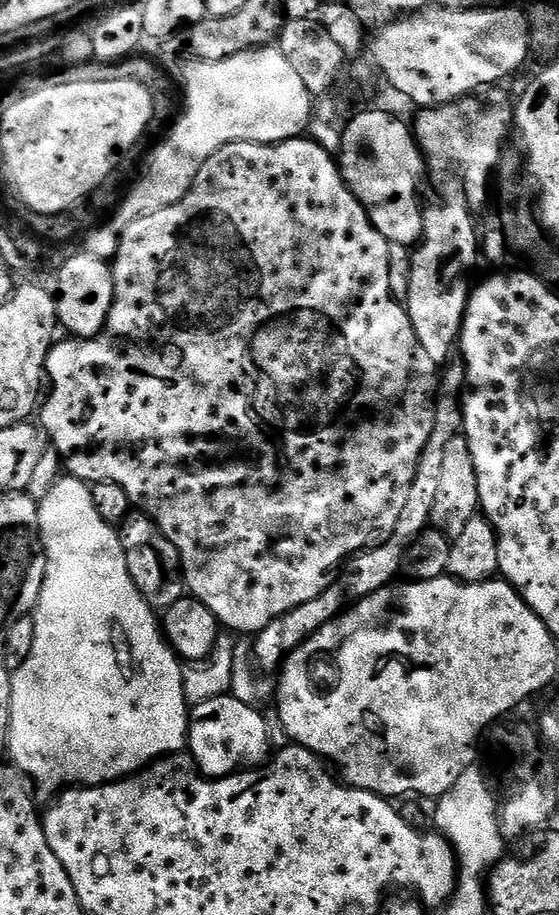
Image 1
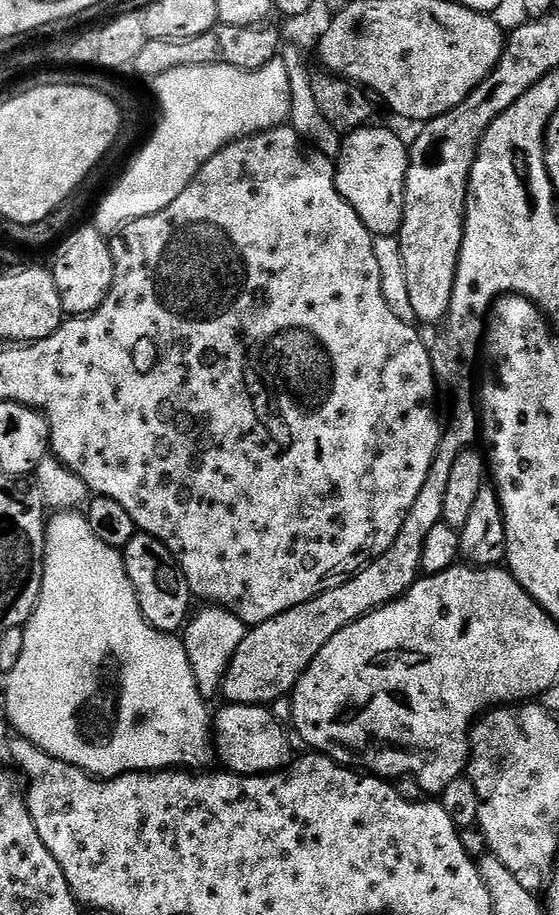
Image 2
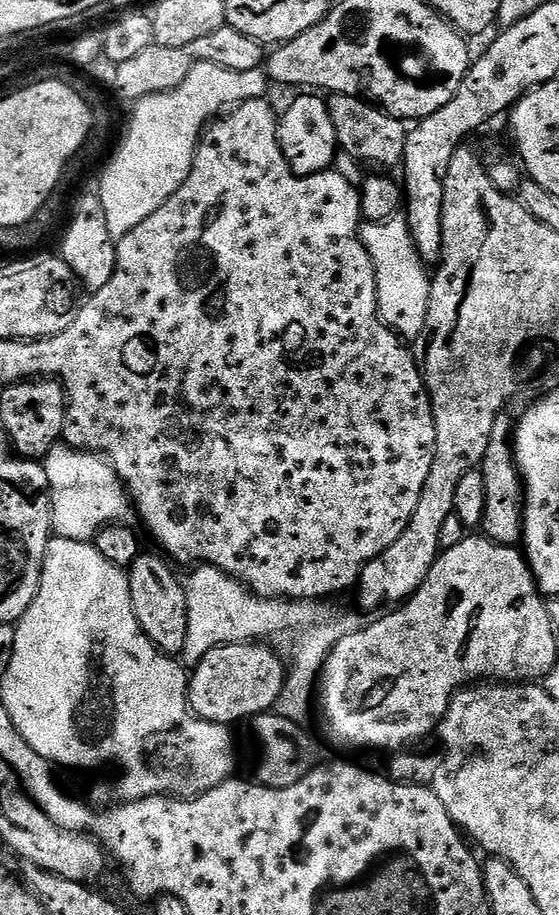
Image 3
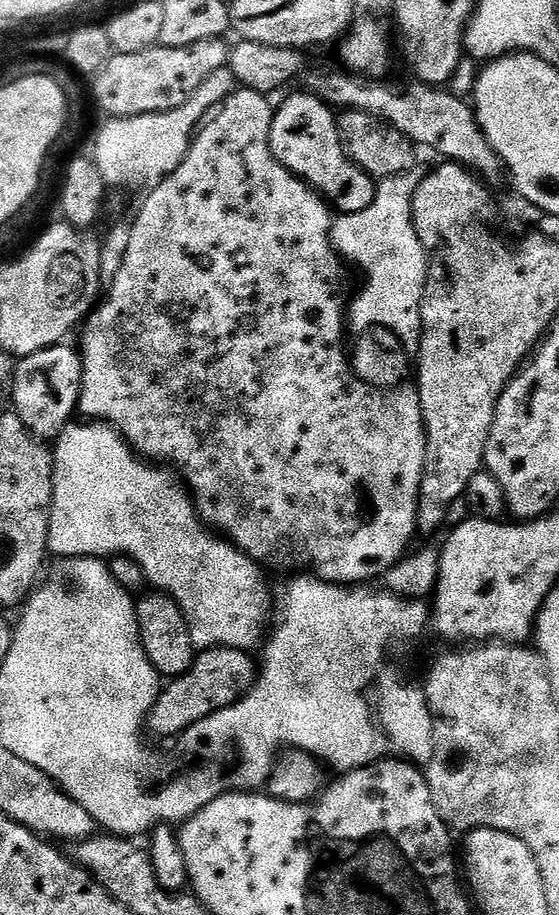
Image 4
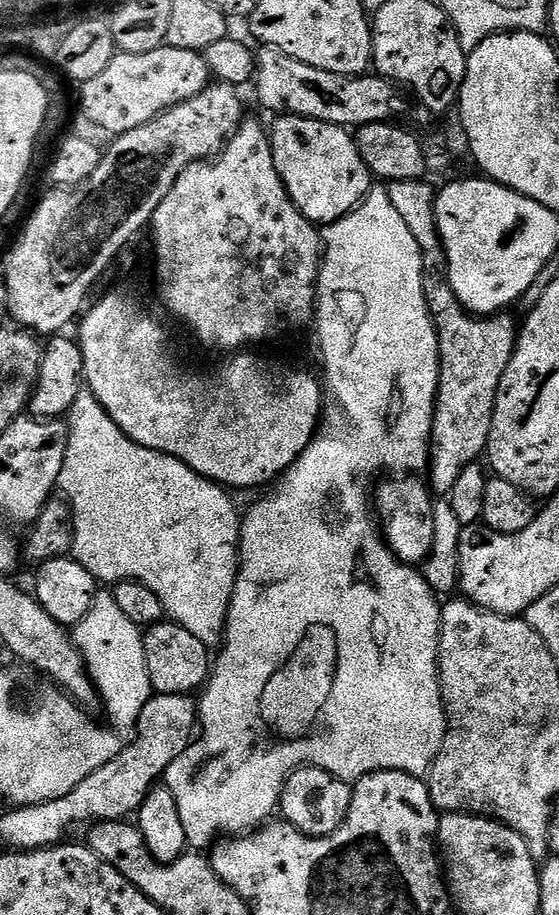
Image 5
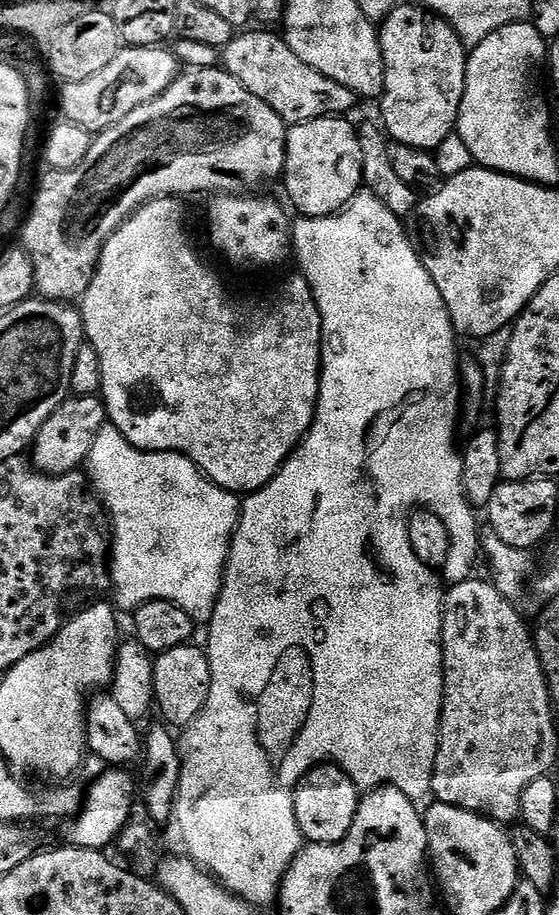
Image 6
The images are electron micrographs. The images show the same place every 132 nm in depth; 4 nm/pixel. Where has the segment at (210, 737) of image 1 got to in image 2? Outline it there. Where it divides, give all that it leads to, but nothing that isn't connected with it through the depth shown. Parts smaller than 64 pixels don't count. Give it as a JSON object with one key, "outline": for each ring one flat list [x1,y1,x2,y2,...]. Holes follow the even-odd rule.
{"outline":[[229,704,214,716,214,756,223,771,234,776,266,776,289,763,288,732,271,707,263,704]]}

